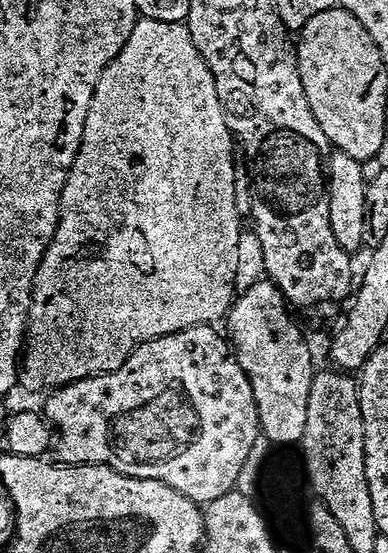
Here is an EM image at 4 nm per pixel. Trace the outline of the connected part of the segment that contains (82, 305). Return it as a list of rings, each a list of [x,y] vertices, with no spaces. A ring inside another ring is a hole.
[[[140,17],[132,28],[132,37],[126,39],[122,51],[118,51],[116,59],[107,65],[96,81],[90,111],[86,111],[78,155],[60,192],[60,218],[56,224],[56,234],[46,247],[32,280],[32,302],[28,308],[22,360],[18,366],[21,382],[28,381],[32,389],[51,391],[58,385],[69,385],[83,377],[109,373],[122,367],[124,360],[142,343],[186,327],[219,322],[219,317],[221,320],[227,314],[237,292],[238,235],[242,232],[242,219],[234,205],[233,150],[234,138],[226,127],[222,103],[218,103],[214,75],[210,75],[210,67],[206,67],[202,55],[198,55],[198,47],[194,47],[190,39],[187,24],[158,23],[158,19]]]

